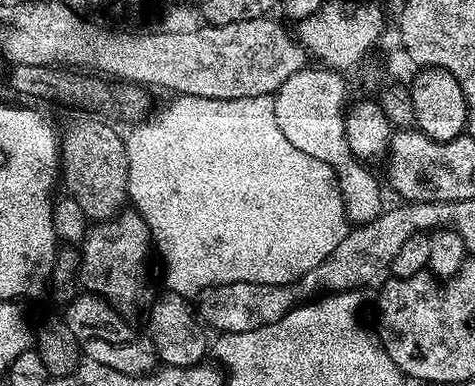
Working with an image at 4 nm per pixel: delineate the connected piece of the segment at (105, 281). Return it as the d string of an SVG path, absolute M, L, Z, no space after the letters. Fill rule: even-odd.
M123 210L112 220L95 223L86 233L80 252L90 252L90 268L98 272L94 276L94 294L105 298L117 312L127 318L134 318L138 311L151 303L149 291L133 292L130 284L130 272L148 272L148 265L142 261L142 252L152 252L150 230L144 218L135 210Z

